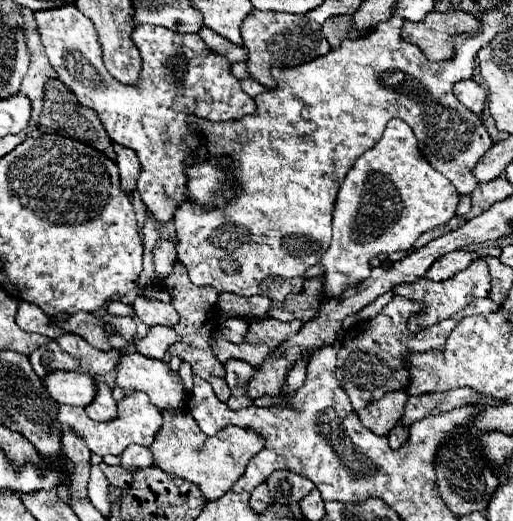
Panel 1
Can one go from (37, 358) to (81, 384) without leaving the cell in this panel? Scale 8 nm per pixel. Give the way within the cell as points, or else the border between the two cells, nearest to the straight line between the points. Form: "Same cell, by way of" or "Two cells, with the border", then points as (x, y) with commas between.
Two cells, with the border (42, 378), (46, 378), (47, 375), (54, 374), (55, 371), (71, 372), (79, 370)

